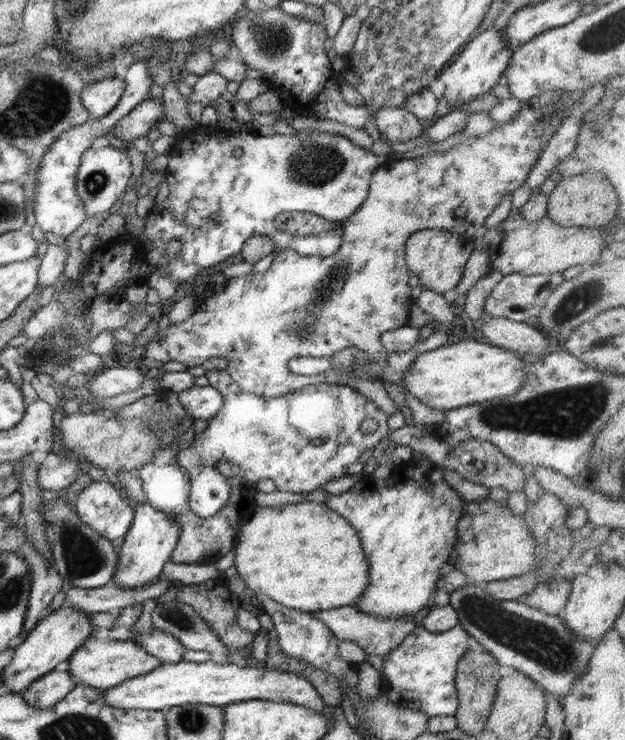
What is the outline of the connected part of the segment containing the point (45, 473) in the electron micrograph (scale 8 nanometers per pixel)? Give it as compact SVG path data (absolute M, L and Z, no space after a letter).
M50 452L47 459L37 468L37 481L41 490L63 491L68 488L80 474L80 459L69 460Z

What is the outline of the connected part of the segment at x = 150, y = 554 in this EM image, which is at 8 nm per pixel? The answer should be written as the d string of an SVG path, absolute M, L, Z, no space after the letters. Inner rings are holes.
M148 502L138 504L132 526L125 535L124 544L118 549L118 566L114 569L113 584L120 589L138 589L160 579L166 562L171 561L178 544L178 536L180 536L180 526L174 519L154 510Z

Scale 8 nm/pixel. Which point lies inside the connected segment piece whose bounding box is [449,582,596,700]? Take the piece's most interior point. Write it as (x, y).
(521, 638)

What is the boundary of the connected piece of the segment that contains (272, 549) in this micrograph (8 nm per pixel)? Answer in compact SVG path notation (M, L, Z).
M322 502L256 506L234 544L234 566L248 590L291 609L320 612L362 600L369 567L358 532Z

